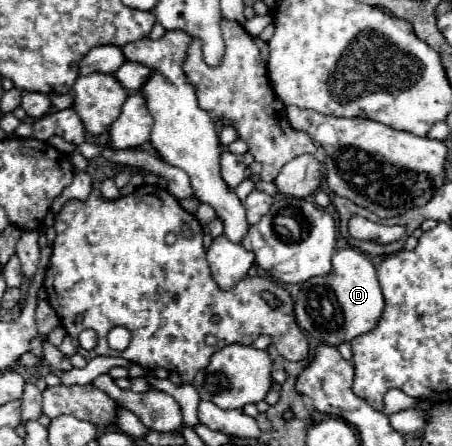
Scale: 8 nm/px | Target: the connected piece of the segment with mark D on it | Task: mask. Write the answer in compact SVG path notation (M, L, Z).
M347 247L333 253L333 269L329 275L311 277L301 285L295 301L295 321L315 339L337 347L343 341L351 341L353 337L375 329L383 315L383 307L385 299L373 263L363 251Z

